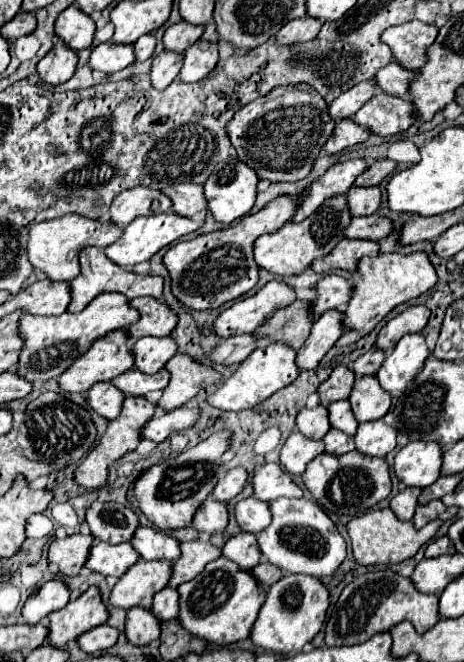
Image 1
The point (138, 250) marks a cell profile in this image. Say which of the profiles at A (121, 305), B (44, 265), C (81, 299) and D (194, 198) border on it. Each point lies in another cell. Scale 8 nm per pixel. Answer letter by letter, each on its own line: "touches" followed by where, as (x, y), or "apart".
A: apart
B: touches (115, 240)
C: touches (111, 260)
D: touches (179, 214)

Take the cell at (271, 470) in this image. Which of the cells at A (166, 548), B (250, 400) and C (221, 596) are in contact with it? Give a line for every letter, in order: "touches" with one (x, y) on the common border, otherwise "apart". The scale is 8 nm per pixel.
A: apart
B: apart
C: apart

